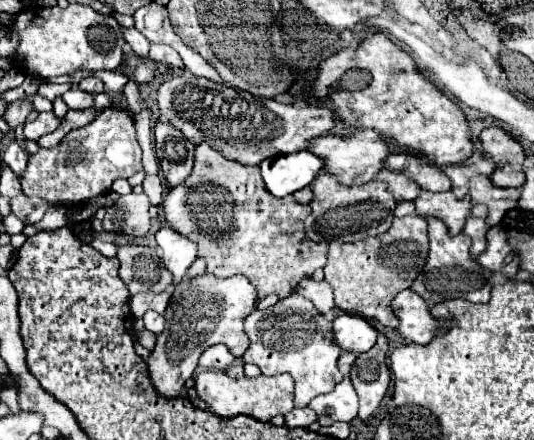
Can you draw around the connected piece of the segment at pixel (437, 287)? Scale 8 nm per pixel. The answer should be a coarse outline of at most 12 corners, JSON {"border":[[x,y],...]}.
{"border":[[425,217],[431,249],[411,289],[431,305],[487,303],[493,273],[471,239]]}

